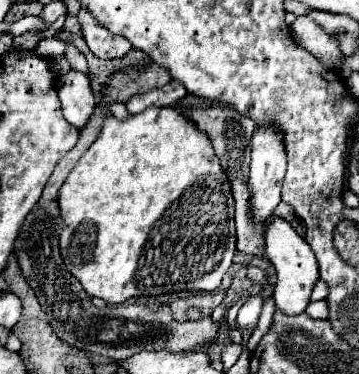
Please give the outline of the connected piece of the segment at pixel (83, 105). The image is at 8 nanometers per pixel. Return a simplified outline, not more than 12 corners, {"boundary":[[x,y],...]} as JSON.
{"boundary":[[67,71],[57,83],[63,117],[81,129],[93,113],[89,77]]}

